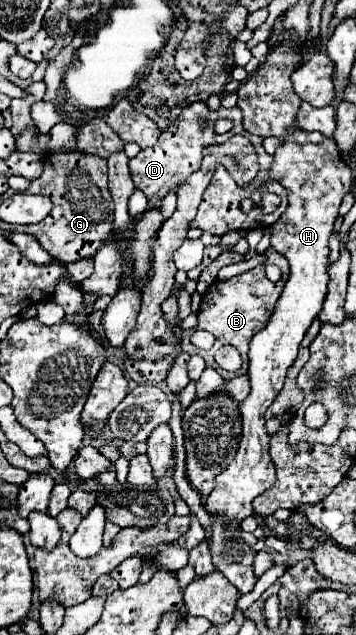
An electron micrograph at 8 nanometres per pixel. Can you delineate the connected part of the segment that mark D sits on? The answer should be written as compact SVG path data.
M193 103L193 105L189 105L189 107L183 109L181 117L173 125L169 125L167 131L161 133L161 137L159 137L159 141L157 141L155 147L141 149L139 155L129 161L131 179L133 179L135 187L145 193L149 205L157 205L169 191L177 189L179 181L185 181L190 176L190 173L199 169L203 145L225 143L231 137L229 133L217 135L213 131L213 127L199 125L199 121L217 121L217 119L231 119L235 123L235 127L231 129L231 133L247 135L247 131L243 131L243 127L241 127L241 111L237 107L233 107L233 109L221 107L219 111L211 111L211 109L207 109L205 103Z

